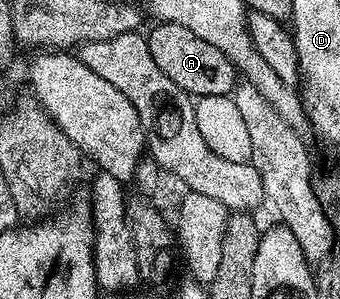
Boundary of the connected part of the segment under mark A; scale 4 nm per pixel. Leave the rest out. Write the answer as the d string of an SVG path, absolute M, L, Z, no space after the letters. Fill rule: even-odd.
M156 22L152 31L147 31L148 48L150 56L154 58L154 64L178 84L190 96L197 99L206 96L231 95L238 85L236 66L214 44L206 44L202 36L194 36L190 28L182 28L182 24L170 24L169 22Z

